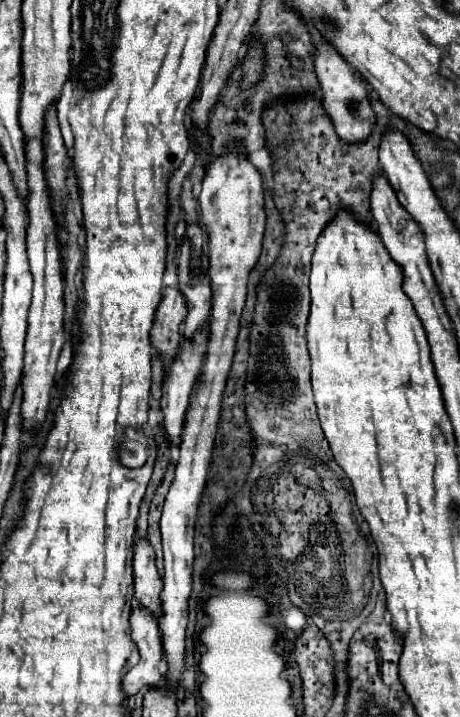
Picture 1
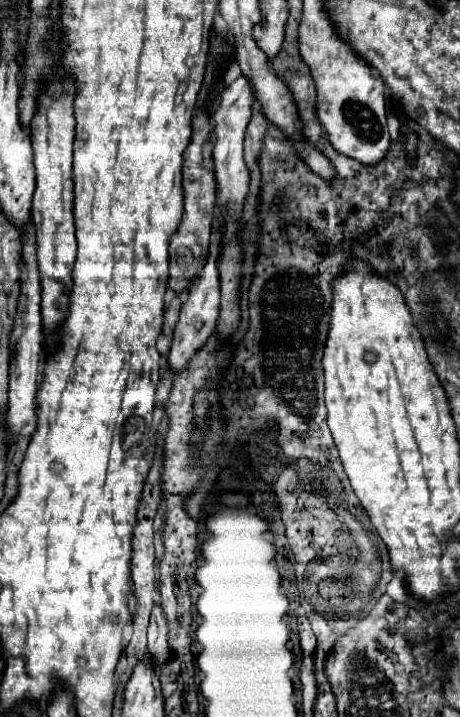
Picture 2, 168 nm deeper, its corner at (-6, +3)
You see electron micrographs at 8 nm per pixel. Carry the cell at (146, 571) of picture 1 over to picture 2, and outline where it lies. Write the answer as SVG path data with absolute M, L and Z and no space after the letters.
M154 604L152 614L150 614L150 626L148 626L148 656L152 656L152 660L156 664L162 664L168 660L168 622L166 616L160 608L160 604Z

